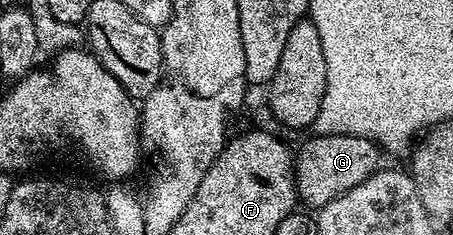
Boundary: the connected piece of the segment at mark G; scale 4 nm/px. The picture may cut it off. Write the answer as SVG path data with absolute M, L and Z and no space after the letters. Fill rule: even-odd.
M312 135L294 155L297 200L308 209L319 209L365 181L379 168L379 146L365 137Z

